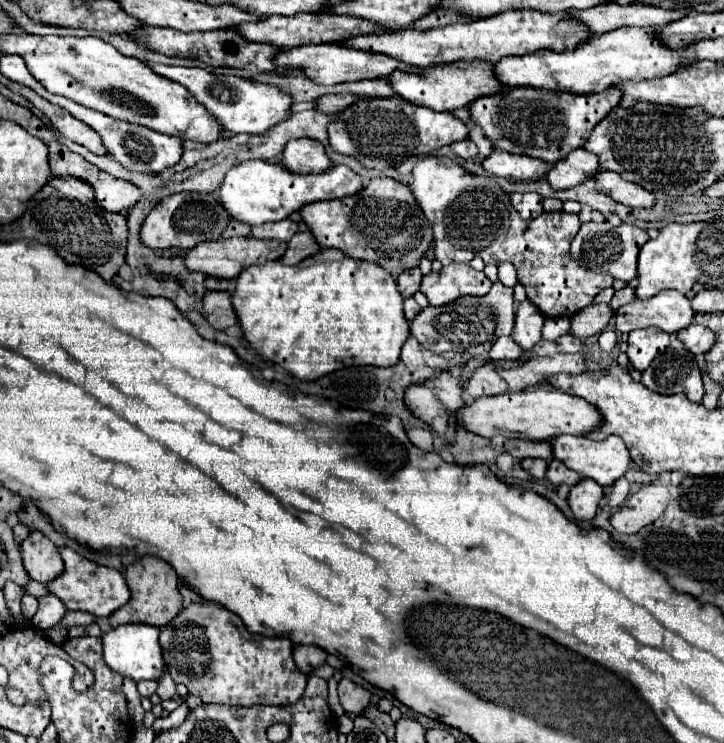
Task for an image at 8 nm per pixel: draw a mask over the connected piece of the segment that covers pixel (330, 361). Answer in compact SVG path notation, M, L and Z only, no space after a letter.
M334 248L322 249L311 266L285 266L281 262L249 266L235 282L233 310L243 338L265 360L283 366L301 380L319 380L347 366L393 366L399 360L401 346L409 338L403 296L397 290L395 278L373 262L357 262Z

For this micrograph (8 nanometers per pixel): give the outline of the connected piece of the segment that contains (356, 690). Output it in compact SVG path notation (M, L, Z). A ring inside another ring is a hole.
M343 678L339 682L339 700L341 700L341 706L345 708L345 712L361 714L367 708L369 698L371 698L371 694L367 690L363 690L361 686L353 684L349 678Z

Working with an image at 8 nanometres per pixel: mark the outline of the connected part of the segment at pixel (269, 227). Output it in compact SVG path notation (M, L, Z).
M281 220L281 222L267 222L261 226L253 226L251 234L255 238L277 238L281 242L289 242L293 238L293 234L297 234L299 226L293 220Z

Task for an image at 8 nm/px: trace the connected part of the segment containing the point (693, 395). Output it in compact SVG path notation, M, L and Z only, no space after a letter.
M667 350L643 372L641 384L657 394L685 392L689 400L703 400L703 380L695 356L689 350Z

